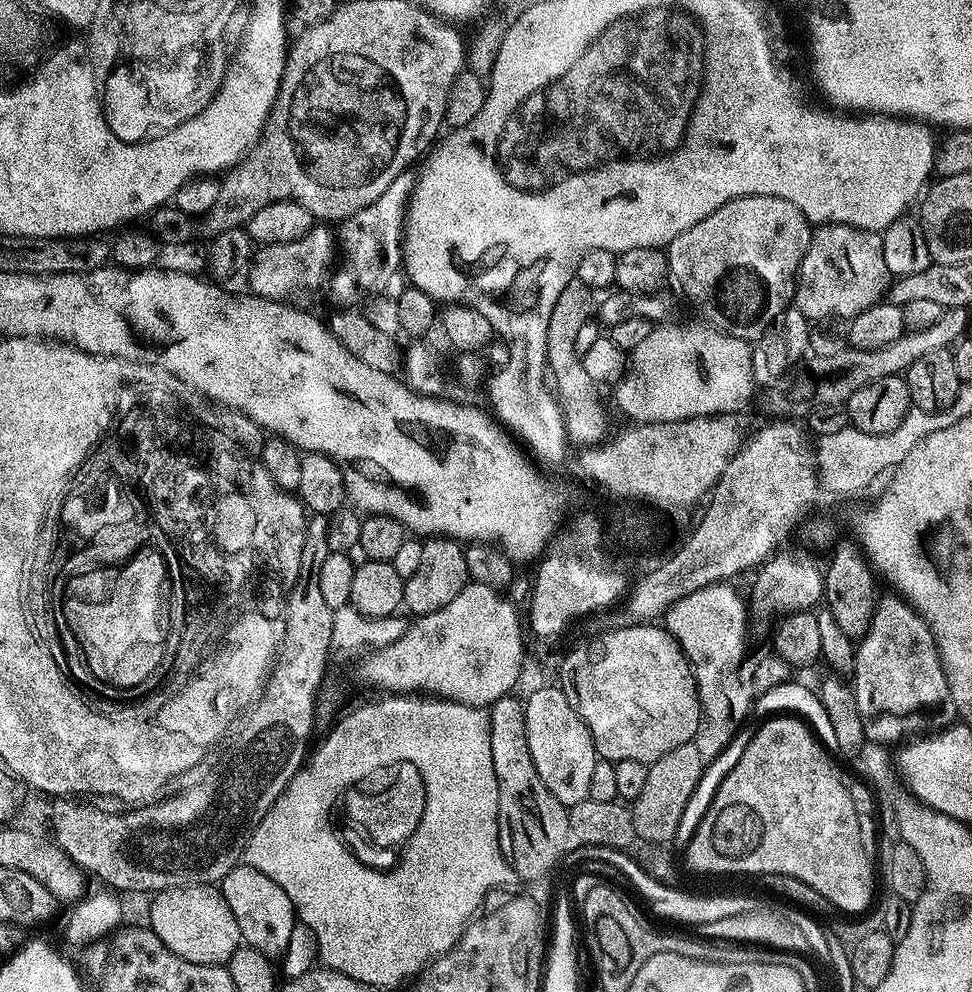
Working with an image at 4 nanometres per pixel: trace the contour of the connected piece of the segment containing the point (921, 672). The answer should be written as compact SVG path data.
M892 596L879 597L870 630L859 641L856 670L850 677L865 737L885 736L888 740L896 736L892 716L908 716L948 700L948 683L930 630L910 604Z

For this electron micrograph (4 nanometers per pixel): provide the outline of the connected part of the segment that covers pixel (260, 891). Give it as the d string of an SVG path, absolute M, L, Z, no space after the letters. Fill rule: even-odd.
M243 862L226 874L218 887L226 898L226 906L234 910L234 922L238 922L241 941L269 958L283 957L290 946L290 932L298 923L294 906L290 898L286 898L286 890L282 890L274 878L266 878L262 870L254 870L254 866Z

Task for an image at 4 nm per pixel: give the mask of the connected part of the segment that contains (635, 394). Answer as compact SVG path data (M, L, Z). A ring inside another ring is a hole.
M660 322L630 354L630 373L615 387L616 402L625 414L640 424L678 422L699 416L713 416L727 412L744 412L758 389L752 361L753 345L742 338L734 338L707 323L668 324Z

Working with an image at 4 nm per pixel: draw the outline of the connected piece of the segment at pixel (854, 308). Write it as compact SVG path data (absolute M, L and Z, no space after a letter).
M821 224L813 231L810 238L810 246L806 250L806 254L800 263L800 275L796 277L796 294L794 297L794 308L802 313L809 322L815 320L828 320L831 316L841 316L844 322L852 319L853 316L862 314L862 310L870 310L870 306L881 303L888 295L890 287L890 277L886 270L886 258L882 258L882 235L878 232L871 232L870 230L862 230L855 228L849 224Z

